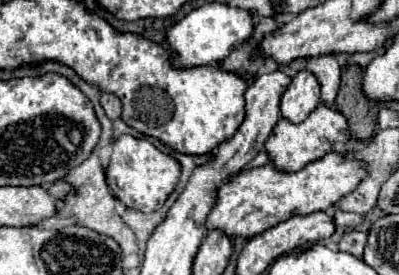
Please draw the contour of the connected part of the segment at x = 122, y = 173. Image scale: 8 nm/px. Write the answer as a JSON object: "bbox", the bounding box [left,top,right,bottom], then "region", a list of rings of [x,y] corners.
{"bbox":[106,134,180,212],"region":[[[122,134],[112,146],[106,182],[112,194],[116,196],[116,200],[122,202],[126,208],[140,210],[140,212],[154,212],[162,208],[166,198],[176,188],[178,176],[180,176],[178,162],[172,156],[162,154],[146,138],[134,138],[130,134]]]}

